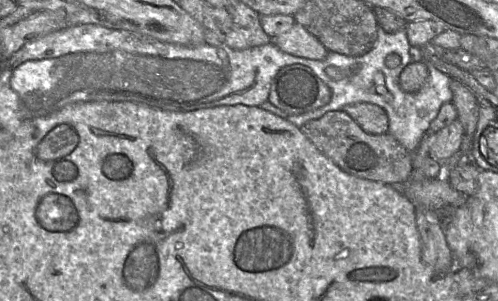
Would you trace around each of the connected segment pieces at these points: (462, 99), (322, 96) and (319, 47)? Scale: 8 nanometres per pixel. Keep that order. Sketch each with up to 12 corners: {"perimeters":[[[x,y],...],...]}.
{"perimeters":[[[460,81],[450,88],[464,134],[474,138],[480,103]],[[310,68],[275,76],[268,101],[290,115],[327,105],[331,89]],[[297,22],[271,42],[286,53],[323,60],[323,44]]]}

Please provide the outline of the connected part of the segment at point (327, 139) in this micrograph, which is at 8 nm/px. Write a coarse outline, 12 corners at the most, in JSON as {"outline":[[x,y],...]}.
{"outline":[[345,111],[300,130],[353,176],[399,186],[413,157]]}

